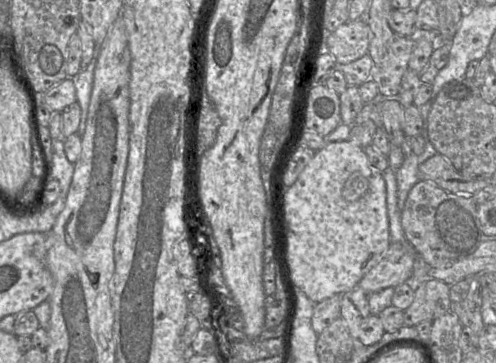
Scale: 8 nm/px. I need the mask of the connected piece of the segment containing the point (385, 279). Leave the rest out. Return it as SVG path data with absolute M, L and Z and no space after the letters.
M391 243L378 263L363 276L358 286L368 295L388 287L395 288L410 278L415 260L416 253L410 243Z

